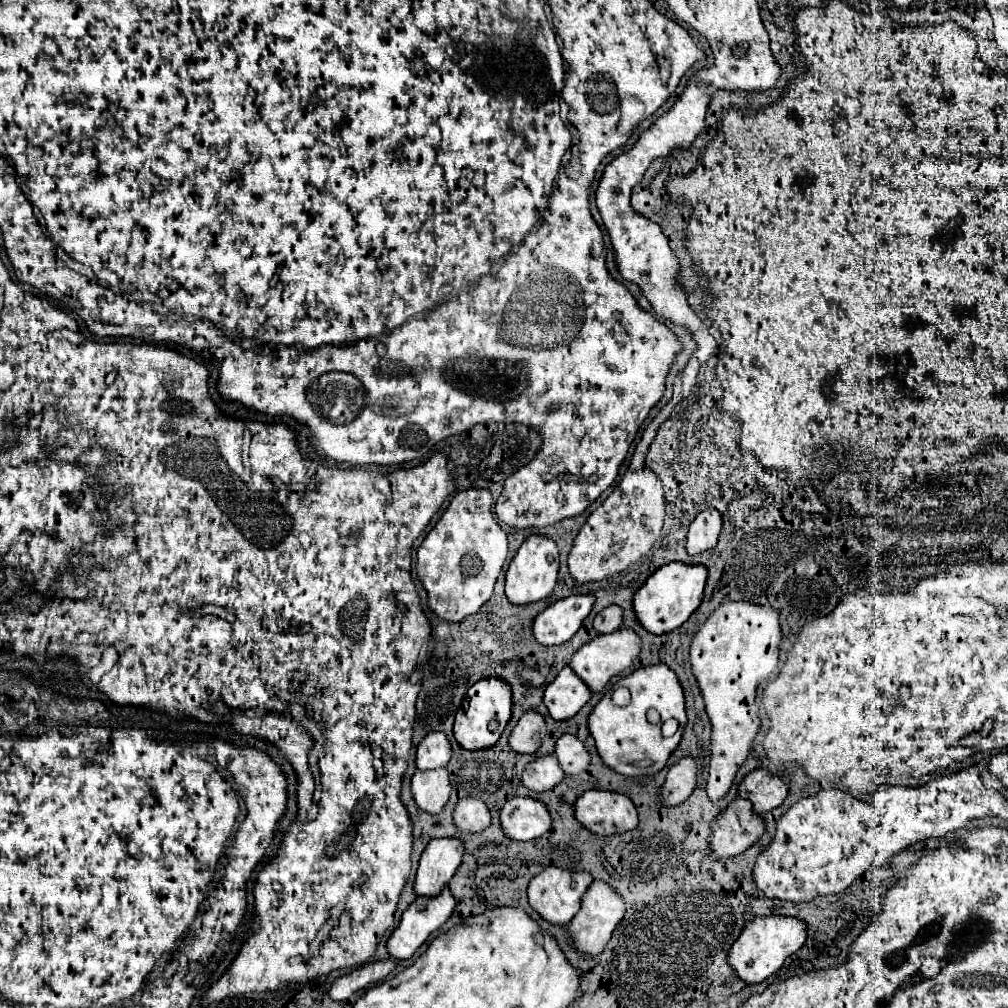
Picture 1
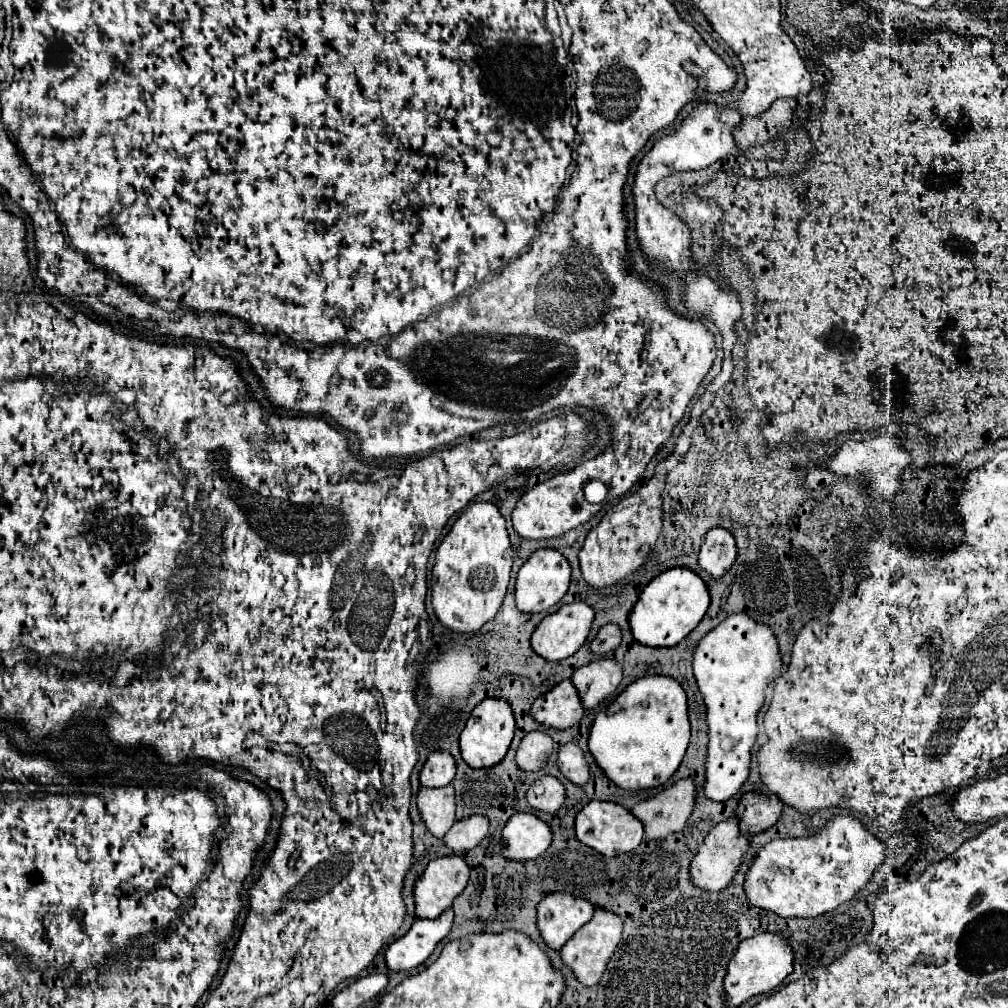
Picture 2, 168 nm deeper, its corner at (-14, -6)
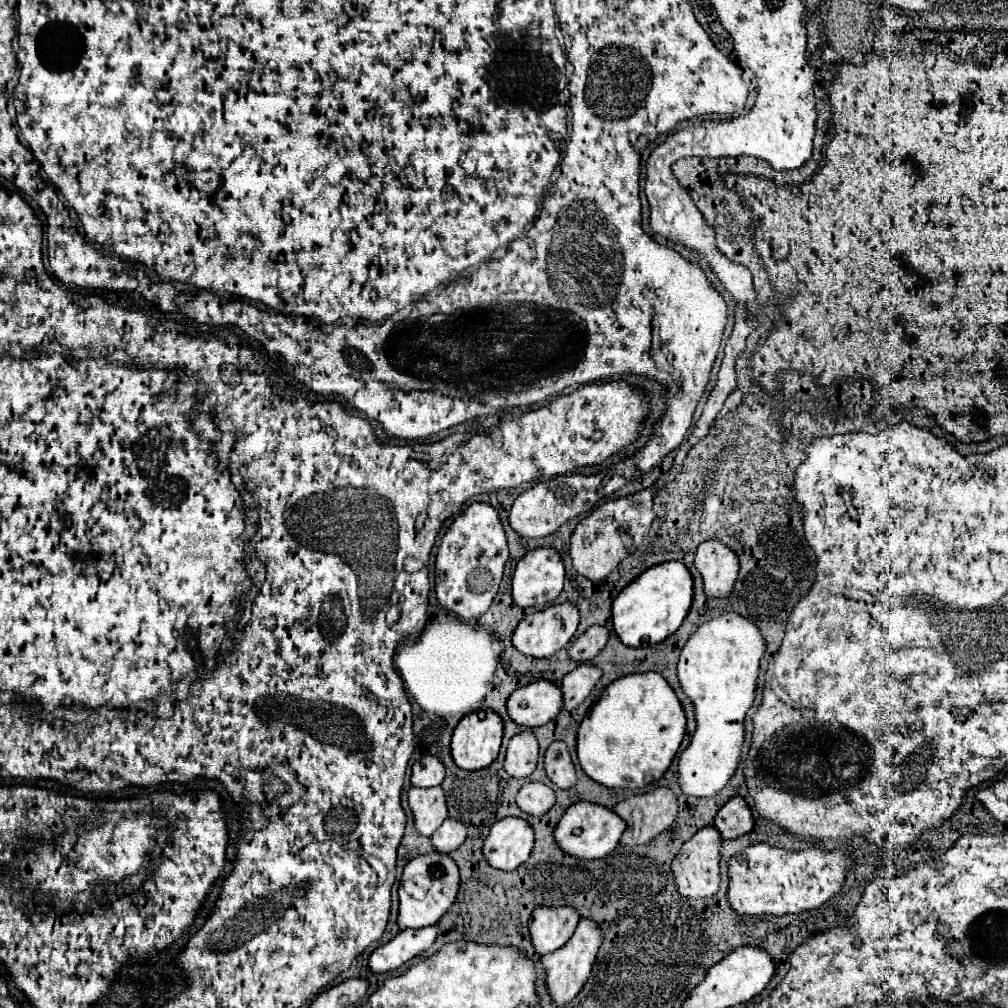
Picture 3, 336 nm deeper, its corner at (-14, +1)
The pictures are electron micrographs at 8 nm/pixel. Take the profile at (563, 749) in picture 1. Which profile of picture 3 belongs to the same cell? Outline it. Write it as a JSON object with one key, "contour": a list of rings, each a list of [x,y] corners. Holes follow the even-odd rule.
{"contour":[[[556,740],[548,746],[544,756],[544,768],[558,788],[572,788],[576,784],[576,768],[566,742]]]}

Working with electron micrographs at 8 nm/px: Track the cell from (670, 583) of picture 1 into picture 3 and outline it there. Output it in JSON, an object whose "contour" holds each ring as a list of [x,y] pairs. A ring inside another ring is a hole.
{"contour":[[[662,562],[642,572],[628,584],[612,604],[612,624],[618,638],[628,646],[658,644],[674,634],[690,612],[694,600],[694,578],[682,562]]]}

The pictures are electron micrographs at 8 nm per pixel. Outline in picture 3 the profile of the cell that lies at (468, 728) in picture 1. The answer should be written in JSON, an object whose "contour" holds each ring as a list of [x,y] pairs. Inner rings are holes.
{"contour":[[[478,710],[464,716],[452,736],[452,758],[464,770],[480,770],[492,764],[502,744],[504,722],[494,710]]]}

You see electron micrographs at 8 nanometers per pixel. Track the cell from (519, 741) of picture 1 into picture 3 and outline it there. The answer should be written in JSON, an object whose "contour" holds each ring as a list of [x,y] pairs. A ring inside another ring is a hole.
{"contour":[[[532,730],[516,734],[506,750],[504,770],[514,778],[526,778],[534,772],[538,764],[538,740]]]}

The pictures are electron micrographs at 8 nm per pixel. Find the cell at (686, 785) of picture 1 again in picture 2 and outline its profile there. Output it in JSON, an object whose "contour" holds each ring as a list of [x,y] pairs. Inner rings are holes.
{"contour":[[[682,779],[660,791],[656,797],[636,803],[630,813],[642,819],[646,839],[664,839],[670,833],[682,831],[694,809],[694,781]]]}

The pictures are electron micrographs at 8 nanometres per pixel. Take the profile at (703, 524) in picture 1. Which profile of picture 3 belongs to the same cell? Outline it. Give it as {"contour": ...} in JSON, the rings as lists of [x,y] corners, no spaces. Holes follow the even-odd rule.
{"contour":[[[706,540],[696,550],[694,560],[698,572],[704,578],[704,592],[714,598],[724,598],[732,592],[732,584],[738,576],[738,556],[720,540]]]}

